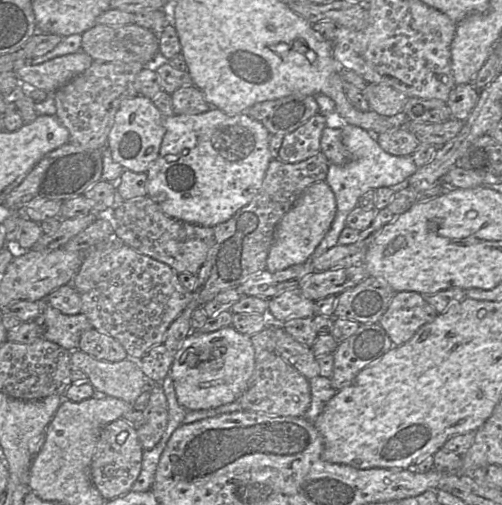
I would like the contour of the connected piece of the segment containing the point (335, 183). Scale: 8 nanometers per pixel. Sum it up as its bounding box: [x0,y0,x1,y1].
[312,124,418,258]

